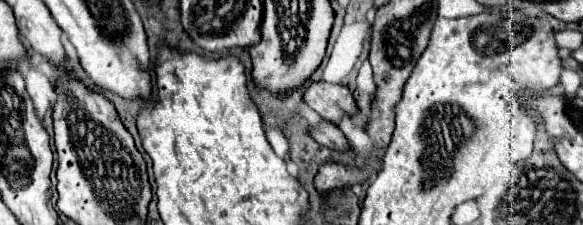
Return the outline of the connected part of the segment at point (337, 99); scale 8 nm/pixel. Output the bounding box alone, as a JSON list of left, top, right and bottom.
[303,81,357,123]

